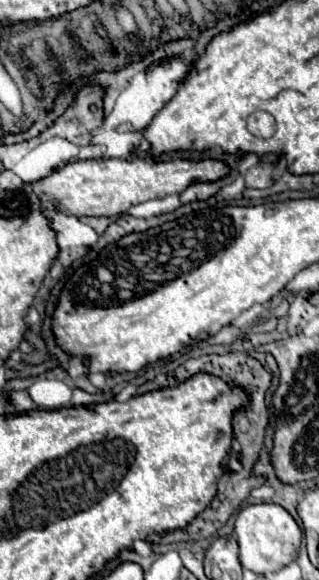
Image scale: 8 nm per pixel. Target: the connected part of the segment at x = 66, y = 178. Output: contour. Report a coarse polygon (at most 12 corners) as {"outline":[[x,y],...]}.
{"outline":[[220,159],[68,163],[34,183],[66,215],[116,217],[230,173]]}

